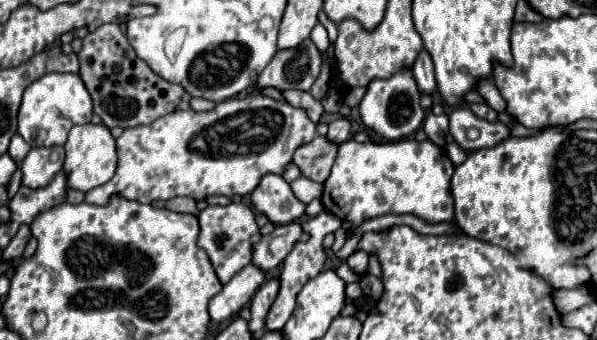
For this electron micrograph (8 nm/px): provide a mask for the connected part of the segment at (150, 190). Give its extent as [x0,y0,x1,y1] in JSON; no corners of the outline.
[86,94,316,206]

